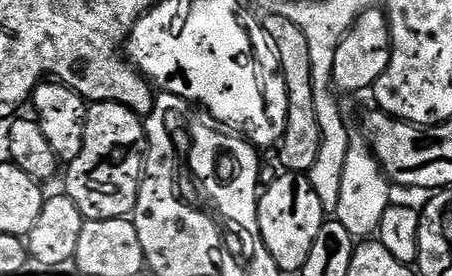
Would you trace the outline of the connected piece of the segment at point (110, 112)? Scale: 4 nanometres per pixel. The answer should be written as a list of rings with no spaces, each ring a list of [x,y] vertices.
[[[112,101],[88,104],[85,119],[85,143],[81,155],[66,166],[65,192],[81,211],[84,222],[121,220],[135,211],[137,195],[145,172],[147,131],[144,118],[129,107]]]

